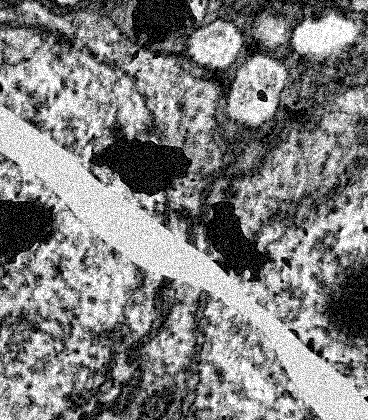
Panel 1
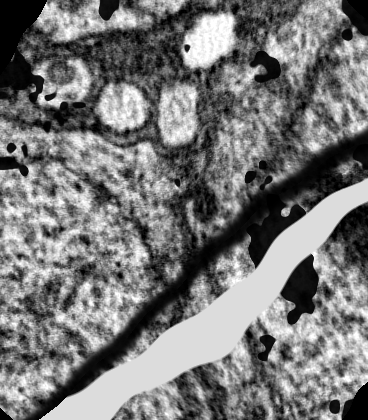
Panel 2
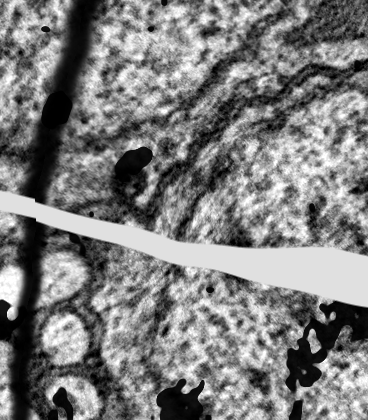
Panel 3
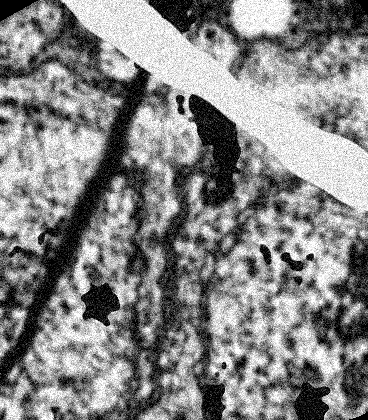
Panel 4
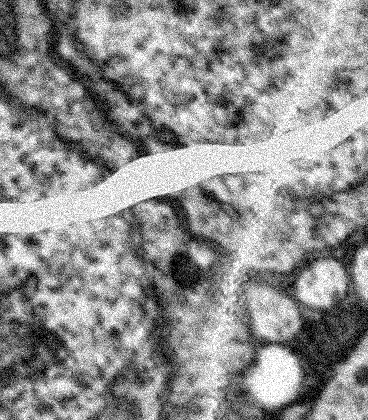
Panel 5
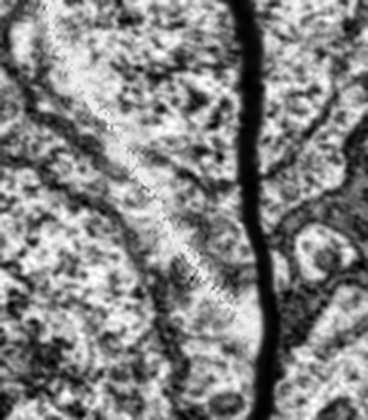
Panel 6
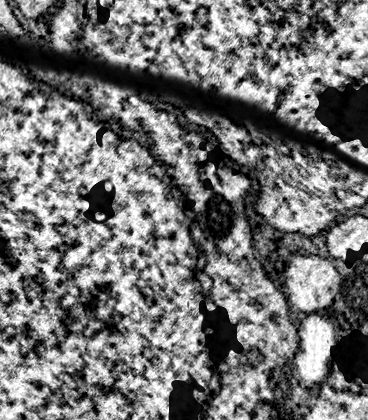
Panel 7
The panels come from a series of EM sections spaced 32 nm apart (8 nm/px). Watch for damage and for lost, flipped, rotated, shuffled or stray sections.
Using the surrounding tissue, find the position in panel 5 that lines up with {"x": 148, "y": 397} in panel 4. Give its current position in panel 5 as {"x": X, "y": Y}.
{"x": 56, "y": 45}

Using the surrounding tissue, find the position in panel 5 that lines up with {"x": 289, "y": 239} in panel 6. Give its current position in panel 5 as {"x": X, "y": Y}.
{"x": 352, "y": 255}

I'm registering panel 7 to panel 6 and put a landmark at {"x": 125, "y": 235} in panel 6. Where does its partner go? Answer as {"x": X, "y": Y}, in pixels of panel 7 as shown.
{"x": 162, "y": 170}

